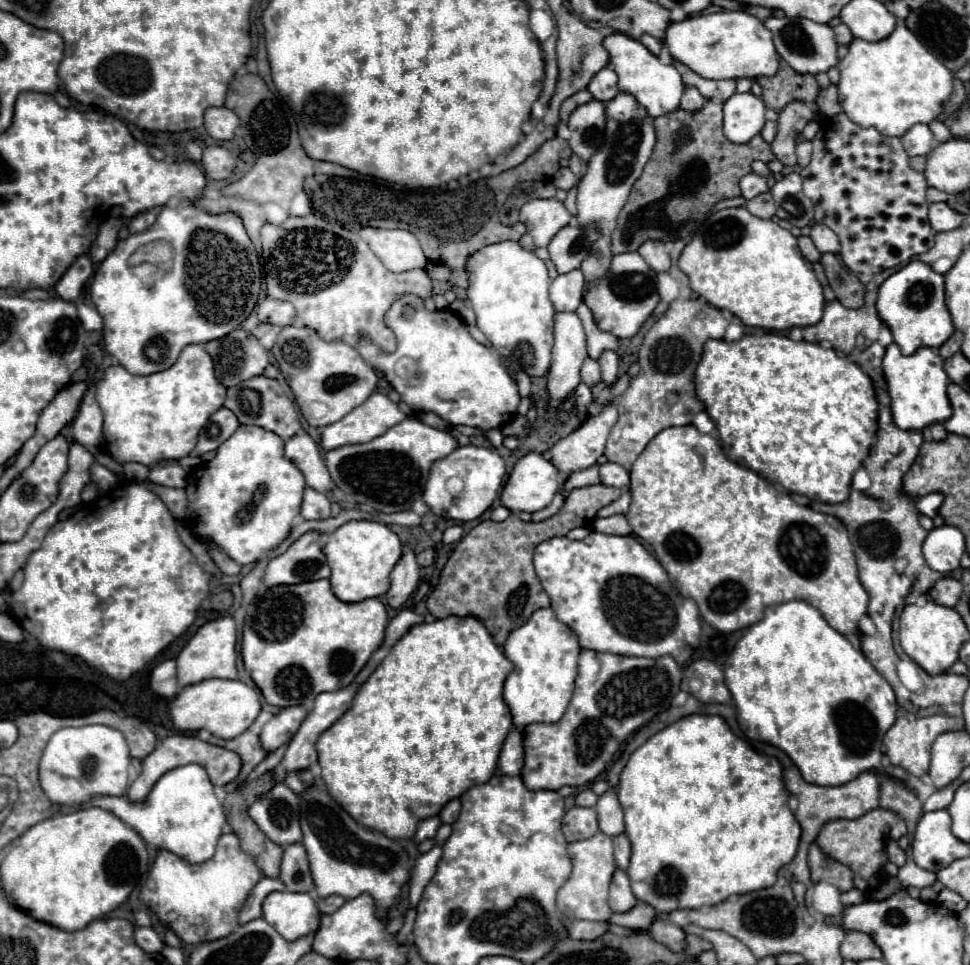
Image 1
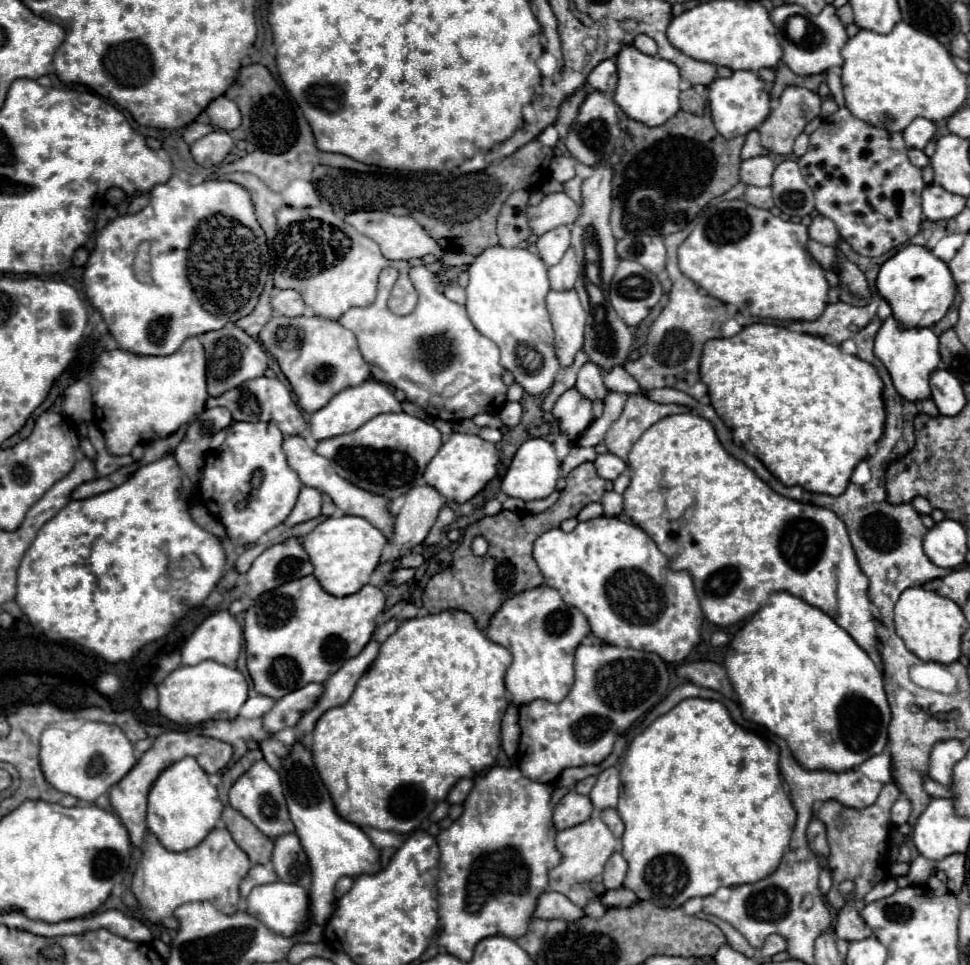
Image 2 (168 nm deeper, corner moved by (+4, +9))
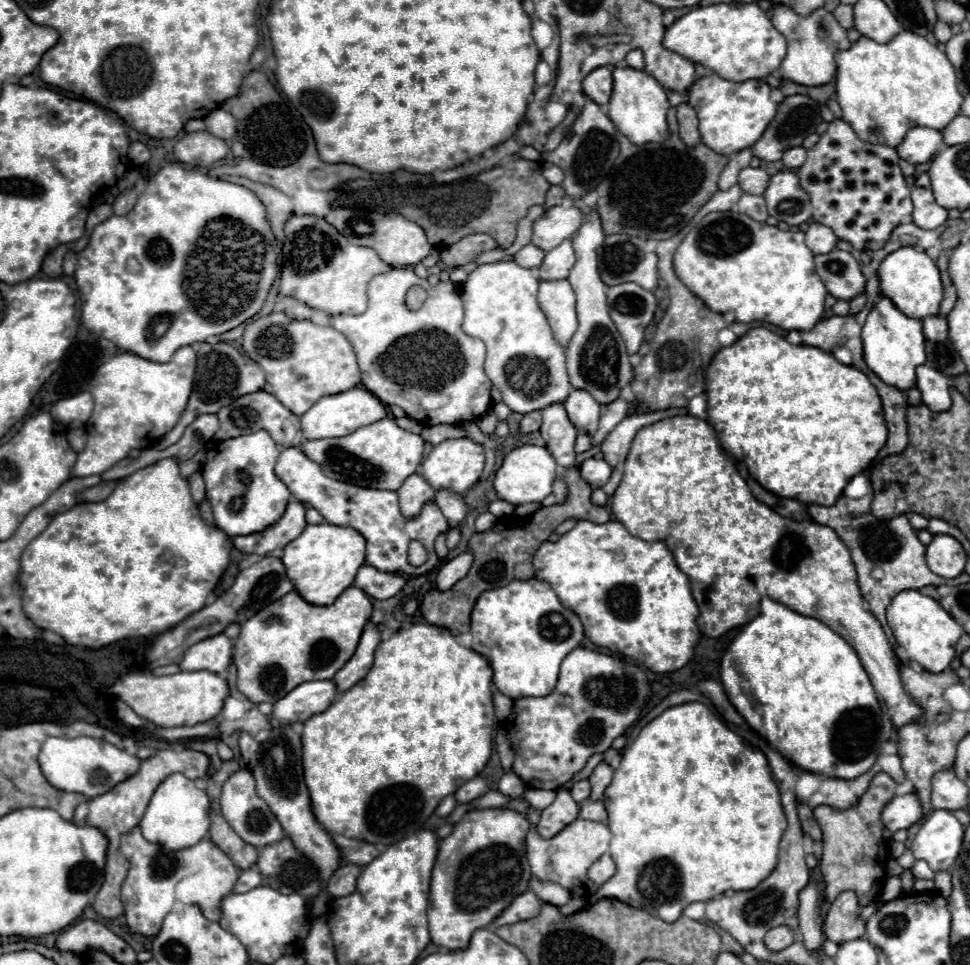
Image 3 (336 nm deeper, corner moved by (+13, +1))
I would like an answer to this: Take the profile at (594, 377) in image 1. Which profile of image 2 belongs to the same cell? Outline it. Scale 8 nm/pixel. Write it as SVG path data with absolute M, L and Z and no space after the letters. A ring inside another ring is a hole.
M585 363L577 375L577 385L575 389L587 397L589 401L603 401L605 395L609 393L609 389L605 389L603 383L603 373L597 365L593 363Z

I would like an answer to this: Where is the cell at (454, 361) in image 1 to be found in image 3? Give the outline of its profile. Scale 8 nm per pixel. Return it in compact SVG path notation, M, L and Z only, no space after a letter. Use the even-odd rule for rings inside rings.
M402 267L402 269L392 269L390 273L384 275L376 275L370 283L368 283L368 309L362 315L336 315L330 317L330 325L334 329L338 329L354 347L354 353L358 357L358 365L362 371L362 385L372 391L380 401L390 401L392 393L400 393L408 387L422 387L424 391L438 391L444 393L452 399L454 403L454 411L450 411L450 405L446 409L442 409L440 413L436 413L436 417L422 417L424 425L462 425L466 421L476 421L478 417L482 417L490 405L490 379L484 373L484 359L486 359L486 347L482 341L468 337L462 331L462 299L460 299L460 289L454 283L438 283L438 285L430 285L426 279L420 279L412 267ZM420 285L426 289L428 297L422 303L422 307L418 311L410 311L406 307L406 293L410 287Z

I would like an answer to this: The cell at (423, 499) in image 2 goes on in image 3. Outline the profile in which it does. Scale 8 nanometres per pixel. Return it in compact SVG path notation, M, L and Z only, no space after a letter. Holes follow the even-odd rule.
M418 473L408 477L408 481L404 481L404 485L398 489L400 509L406 519L418 517L422 507L434 501L434 497L436 497L436 491Z

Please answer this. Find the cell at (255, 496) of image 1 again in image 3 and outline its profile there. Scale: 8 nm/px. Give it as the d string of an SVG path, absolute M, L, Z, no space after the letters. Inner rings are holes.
M262 429L250 435L240 435L216 443L202 467L206 483L206 499L212 507L216 525L230 537L252 535L278 523L290 501L288 487L276 477L274 465L278 459L278 447L272 437Z

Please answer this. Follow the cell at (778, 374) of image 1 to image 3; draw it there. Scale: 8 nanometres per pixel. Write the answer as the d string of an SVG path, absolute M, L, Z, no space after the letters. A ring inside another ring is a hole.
M756 327L750 329L746 335L742 335L736 343L732 343L730 347L722 347L710 361L710 365L706 367L706 397L708 397L708 419L712 421L718 439L724 447L726 453L734 455L738 461L742 461L750 475L770 493L778 495L778 497L790 497L790 499L798 499L806 505L834 505L836 499L842 495L846 483L860 471L864 471L872 459L878 455L878 451L884 447L886 437L888 437L888 429L884 423L884 413L882 413L882 405L880 405L880 397L876 393L876 389L872 387L872 383L868 381L868 377L854 369L852 365L844 365L840 361L836 361L830 353L818 349L818 347L808 347L808 345L790 345L784 337L772 333L766 327Z

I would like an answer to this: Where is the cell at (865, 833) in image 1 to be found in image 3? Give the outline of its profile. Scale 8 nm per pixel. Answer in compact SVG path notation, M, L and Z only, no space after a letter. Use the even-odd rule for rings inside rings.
M878 773L868 791L860 797L858 805L852 809L832 809L828 805L820 805L814 809L814 817L822 829L822 843L824 843L824 855L820 861L820 869L822 869L822 877L824 877L824 899L828 903L832 903L838 893L850 889L858 895L858 903L860 905L868 905L872 901L876 901L880 887L882 887L882 875L884 869L878 863L880 859L880 851L882 851L882 839L884 839L884 825L882 825L882 809L892 801L894 797L894 789L896 783L886 775L886 773Z

